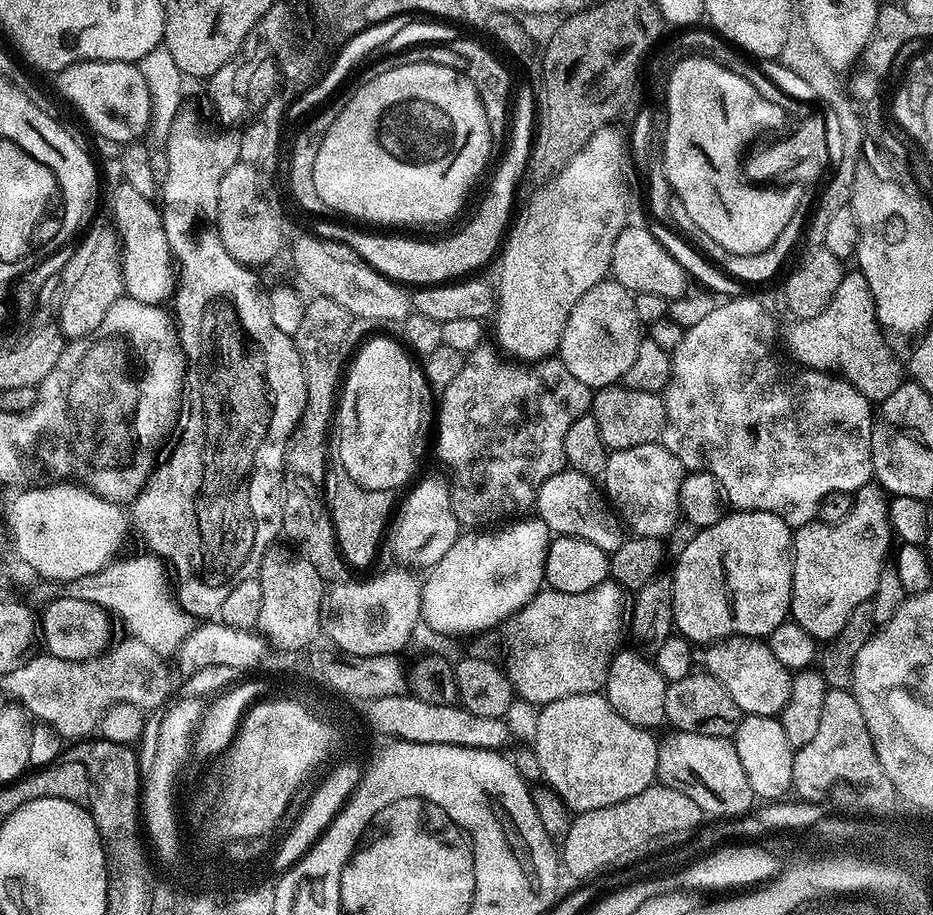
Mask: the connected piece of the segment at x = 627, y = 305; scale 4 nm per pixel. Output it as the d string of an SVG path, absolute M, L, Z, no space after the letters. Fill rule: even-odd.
M615 278L598 281L570 310L566 330L562 332L558 358L581 382L593 390L609 388L611 384L620 384L624 376L634 366L634 354L642 339L642 325L638 310L634 310L635 295L629 292Z

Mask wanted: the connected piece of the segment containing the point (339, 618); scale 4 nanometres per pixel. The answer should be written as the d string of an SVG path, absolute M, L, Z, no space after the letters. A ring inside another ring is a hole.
M396 566L389 572L380 572L369 580L356 581L349 578L329 587L324 594L322 605L322 632L337 644L341 653L349 656L396 656L408 644L416 623L421 623L420 595L421 581L416 581L415 571L404 566Z

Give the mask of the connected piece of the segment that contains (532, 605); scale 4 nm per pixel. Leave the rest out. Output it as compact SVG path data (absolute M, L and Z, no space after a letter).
M605 582L594 586L594 590L586 590L582 594L566 594L565 592L554 592L551 590L541 590L533 596L531 602L522 606L513 616L508 617L502 625L502 631L499 633L499 641L502 645L502 669L508 676L512 684L512 691L517 697L520 696L528 704L543 706L552 702L558 702L558 698L570 698L574 694L590 694L591 692L600 692L604 684L608 681L608 664L612 657L616 655L621 647L620 635L626 632L626 600L624 604L625 589L621 588L615 582Z

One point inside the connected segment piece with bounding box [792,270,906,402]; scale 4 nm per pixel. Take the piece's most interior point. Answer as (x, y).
(846, 339)

